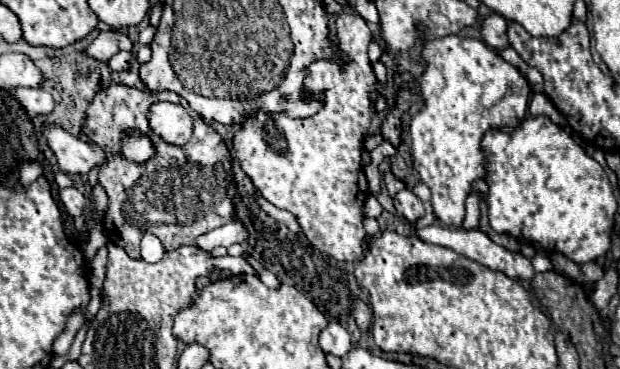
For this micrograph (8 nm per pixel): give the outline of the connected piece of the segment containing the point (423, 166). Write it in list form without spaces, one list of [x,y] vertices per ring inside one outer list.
[[[459,35],[423,39],[421,57],[425,59],[425,71],[419,79],[423,109],[411,121],[413,167],[421,175],[421,181],[431,189],[433,213],[445,225],[459,227],[465,217],[465,199],[471,191],[471,183],[485,175],[483,155],[479,149],[483,133],[491,127],[517,127],[517,123],[525,119],[531,87],[517,67],[503,61],[495,49],[481,45],[479,39],[465,39]]]

